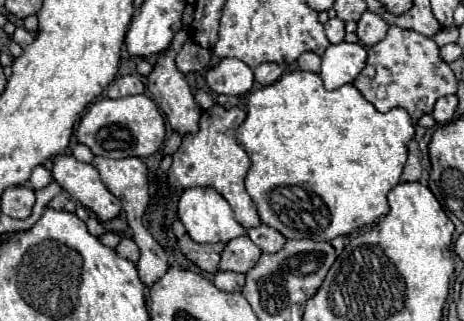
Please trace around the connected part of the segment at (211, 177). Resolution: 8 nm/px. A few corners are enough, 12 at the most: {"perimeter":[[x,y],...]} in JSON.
{"perimeter":[[204,110],[168,170],[172,186],[214,188],[236,220],[260,226],[236,142],[246,112]]}

